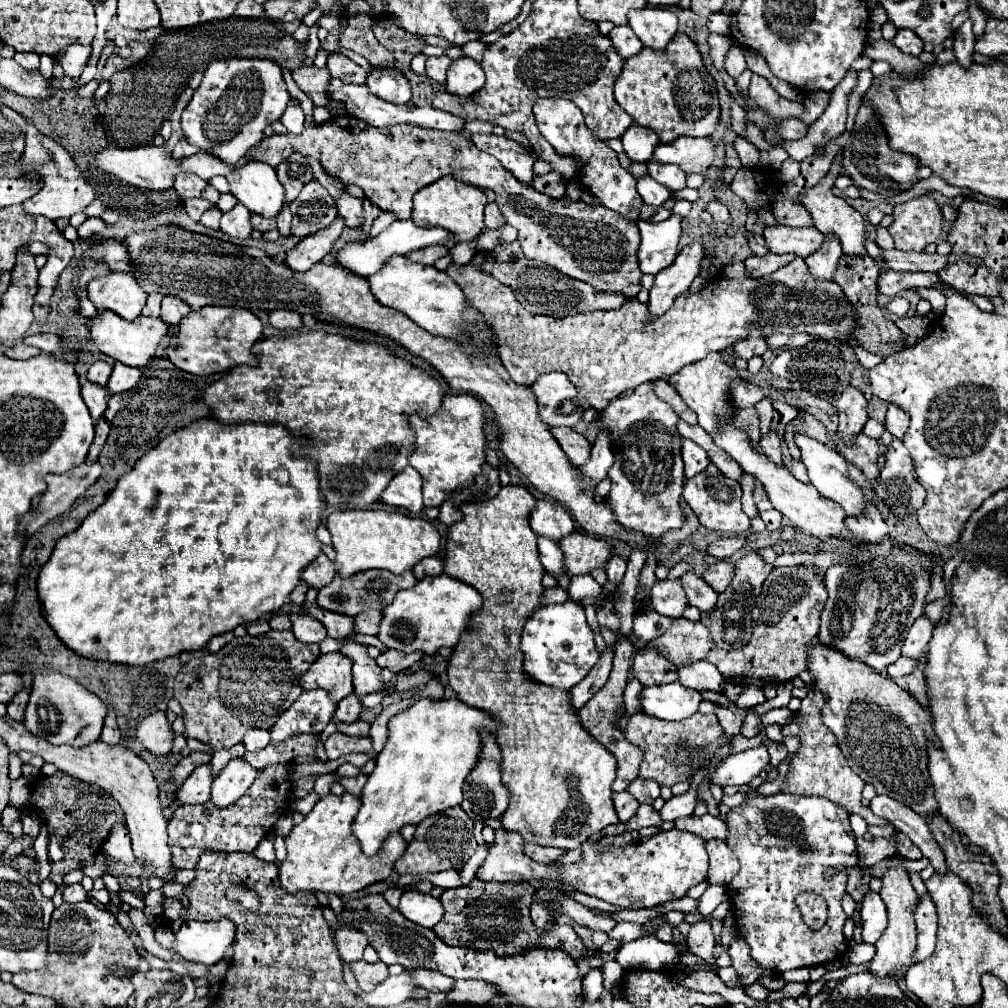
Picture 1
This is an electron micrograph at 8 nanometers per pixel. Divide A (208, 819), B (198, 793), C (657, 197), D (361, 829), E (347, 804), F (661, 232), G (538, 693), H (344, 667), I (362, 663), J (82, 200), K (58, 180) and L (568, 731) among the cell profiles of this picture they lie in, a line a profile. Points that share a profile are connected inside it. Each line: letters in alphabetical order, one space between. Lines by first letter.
A
B
C
D
E
F
G L
H
I
J K

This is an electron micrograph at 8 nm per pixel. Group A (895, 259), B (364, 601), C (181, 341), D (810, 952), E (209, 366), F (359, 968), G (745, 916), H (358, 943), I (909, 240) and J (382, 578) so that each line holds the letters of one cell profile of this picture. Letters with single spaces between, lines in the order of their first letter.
A
B J
C E
D G
F
H
I

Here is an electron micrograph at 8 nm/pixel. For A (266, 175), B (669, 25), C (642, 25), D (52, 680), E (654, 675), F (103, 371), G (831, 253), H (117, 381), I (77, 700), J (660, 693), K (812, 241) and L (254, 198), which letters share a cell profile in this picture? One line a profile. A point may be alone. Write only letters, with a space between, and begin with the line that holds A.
A L
B C
D I
E
F
G
H
J
K

